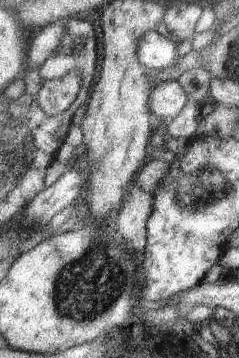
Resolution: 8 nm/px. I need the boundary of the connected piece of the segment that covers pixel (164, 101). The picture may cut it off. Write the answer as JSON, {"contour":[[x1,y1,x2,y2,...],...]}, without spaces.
{"contour":[[180,81,161,82,156,85,151,97,152,111,169,122,184,111,188,101,188,93]]}

